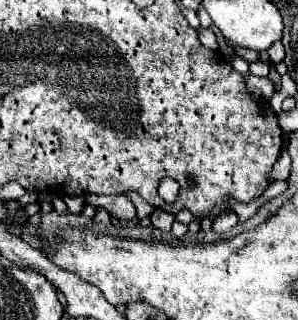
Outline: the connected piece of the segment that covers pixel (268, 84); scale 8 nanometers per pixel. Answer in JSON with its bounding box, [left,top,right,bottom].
[246,76,274,100]

